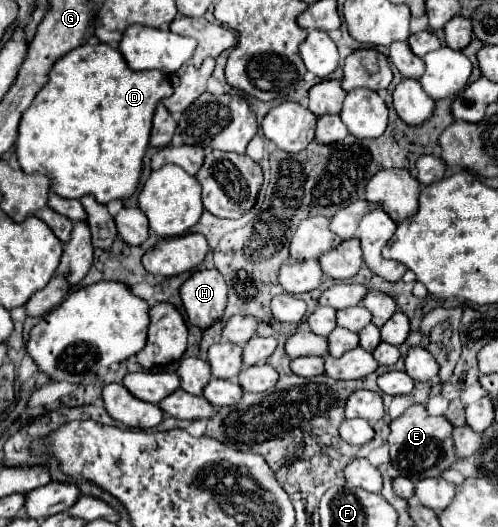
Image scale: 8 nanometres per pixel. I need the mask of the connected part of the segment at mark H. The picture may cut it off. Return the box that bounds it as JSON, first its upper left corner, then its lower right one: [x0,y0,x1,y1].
[179,270,227,328]

